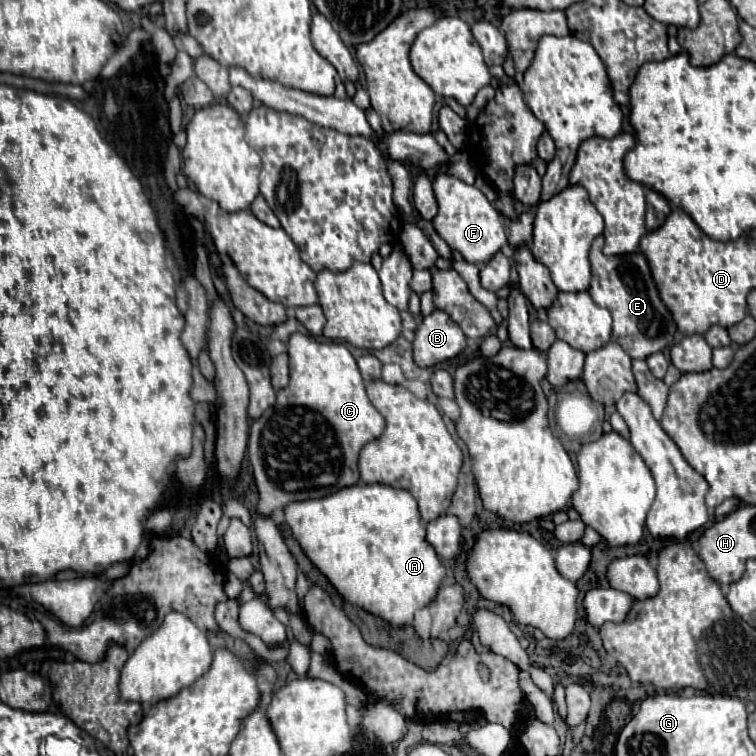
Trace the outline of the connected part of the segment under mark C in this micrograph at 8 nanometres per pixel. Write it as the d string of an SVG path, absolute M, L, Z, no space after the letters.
M293 333L287 351L291 381L277 393L275 405L253 421L249 431L249 461L261 497L259 507L267 511L285 509L295 501L327 497L343 487L355 485L359 481L357 459L361 447L377 439L385 429L385 419L367 399L357 363L343 343L319 343L301 333Z

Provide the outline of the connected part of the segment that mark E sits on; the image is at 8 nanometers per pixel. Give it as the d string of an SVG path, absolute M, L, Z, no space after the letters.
M599 235L593 241L589 255L591 273L593 273L589 295L597 305L607 307L611 311L613 339L621 343L621 347L631 359L647 359L657 351L665 351L675 339L677 325L659 297L647 259L643 257L641 251L635 251L631 255L605 257L601 249L603 249L603 237Z

